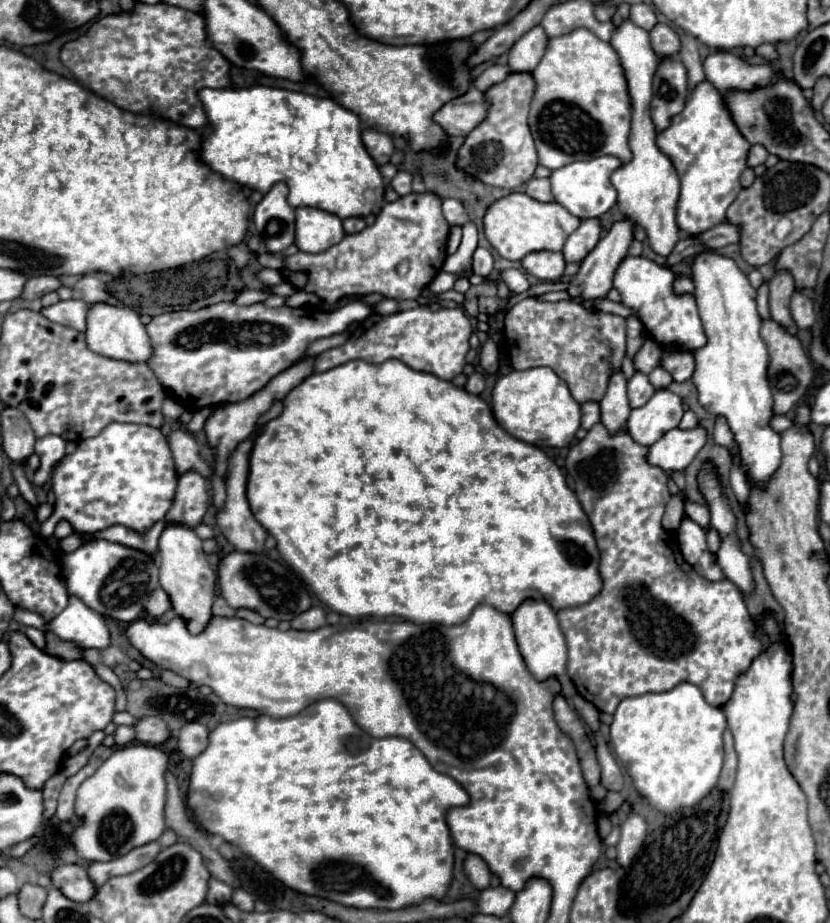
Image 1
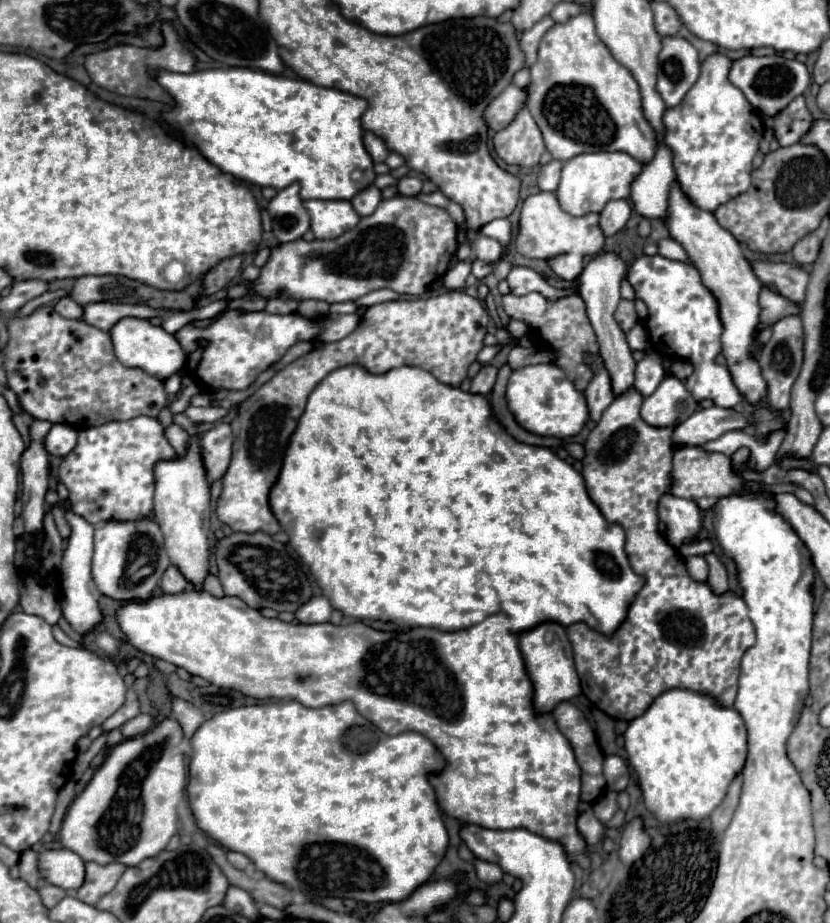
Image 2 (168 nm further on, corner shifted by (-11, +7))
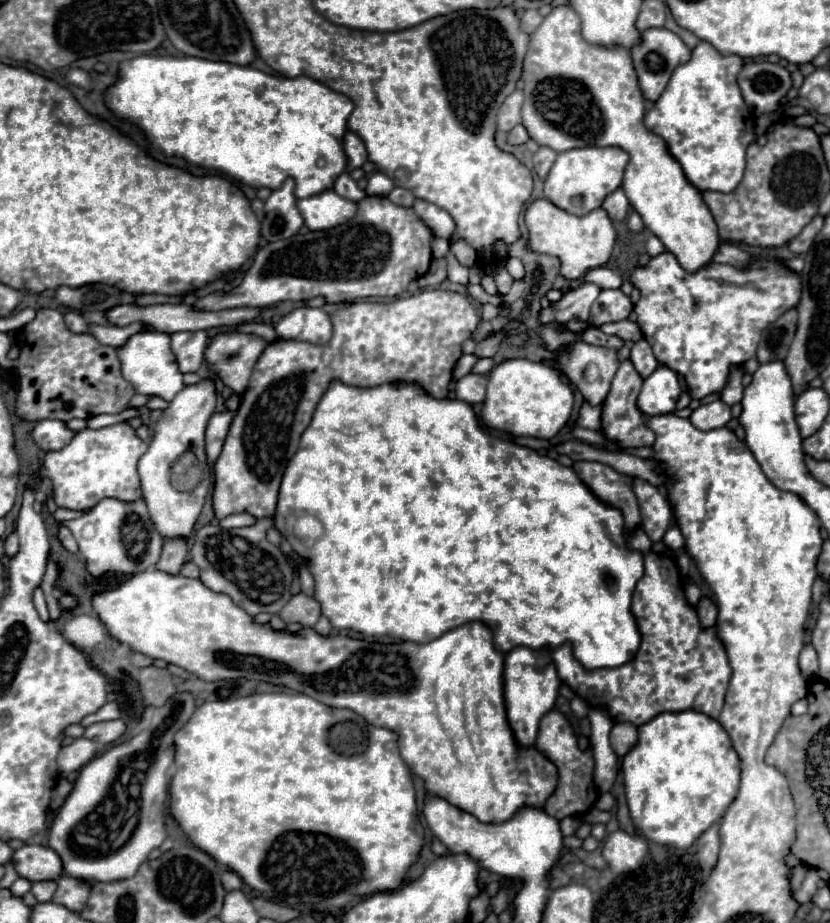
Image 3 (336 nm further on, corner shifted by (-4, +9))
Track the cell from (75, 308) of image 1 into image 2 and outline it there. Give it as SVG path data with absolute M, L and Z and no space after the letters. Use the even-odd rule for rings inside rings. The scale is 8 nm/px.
M92 302L84 306L84 322L90 326L96 326L104 332L108 332L114 322L122 318L164 318L170 310L164 308L150 308L150 306L138 306L138 304L112 304L112 302Z

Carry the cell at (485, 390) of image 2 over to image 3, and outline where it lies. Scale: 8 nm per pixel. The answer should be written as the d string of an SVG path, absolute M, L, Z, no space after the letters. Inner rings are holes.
M467 374L457 382L457 398L469 404L477 404L485 400L485 388L487 388L487 376L485 374Z

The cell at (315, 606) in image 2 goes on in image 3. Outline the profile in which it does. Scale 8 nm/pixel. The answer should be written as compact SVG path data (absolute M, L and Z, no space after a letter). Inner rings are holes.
M299 592L287 602L287 606L279 612L279 616L285 622L299 622L301 626L315 626L321 616L321 606L313 596Z

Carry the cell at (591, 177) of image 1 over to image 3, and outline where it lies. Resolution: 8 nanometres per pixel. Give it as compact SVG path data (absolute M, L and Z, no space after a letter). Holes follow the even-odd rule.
M575 148L561 152L545 178L545 198L551 200L555 206L563 208L569 214L585 216L591 210L599 208L607 194L615 192L621 182L625 168L629 164L629 154L621 148Z

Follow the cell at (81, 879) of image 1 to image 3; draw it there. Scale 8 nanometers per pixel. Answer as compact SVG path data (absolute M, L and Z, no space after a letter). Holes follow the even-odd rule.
M27 844L13 854L13 864L19 876L31 882L57 880L63 876L63 862L59 854L49 846Z

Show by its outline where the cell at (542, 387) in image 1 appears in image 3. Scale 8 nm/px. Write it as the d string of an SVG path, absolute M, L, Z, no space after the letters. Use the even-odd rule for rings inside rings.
M505 360L489 374L483 422L489 428L511 432L515 436L549 440L569 422L573 406L573 390L559 380L553 368L531 360Z

